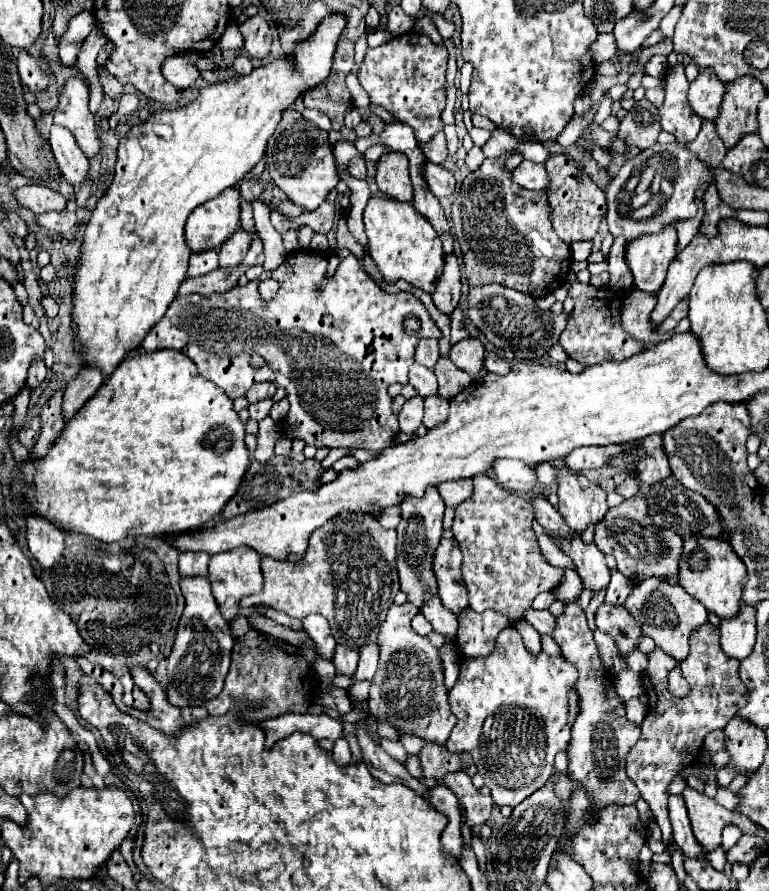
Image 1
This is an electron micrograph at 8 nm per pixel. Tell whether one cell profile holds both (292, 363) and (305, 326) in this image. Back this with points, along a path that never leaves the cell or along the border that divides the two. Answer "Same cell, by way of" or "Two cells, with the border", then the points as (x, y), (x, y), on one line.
Same cell, by way of (314, 360), (318, 336)

